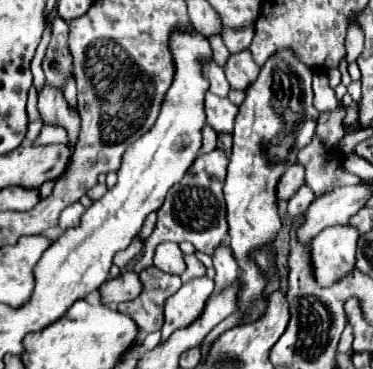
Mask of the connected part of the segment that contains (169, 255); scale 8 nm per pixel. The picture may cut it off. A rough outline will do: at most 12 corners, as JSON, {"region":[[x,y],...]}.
{"region":[[175,244],[155,250],[155,266],[181,276],[187,268],[185,254]]}

